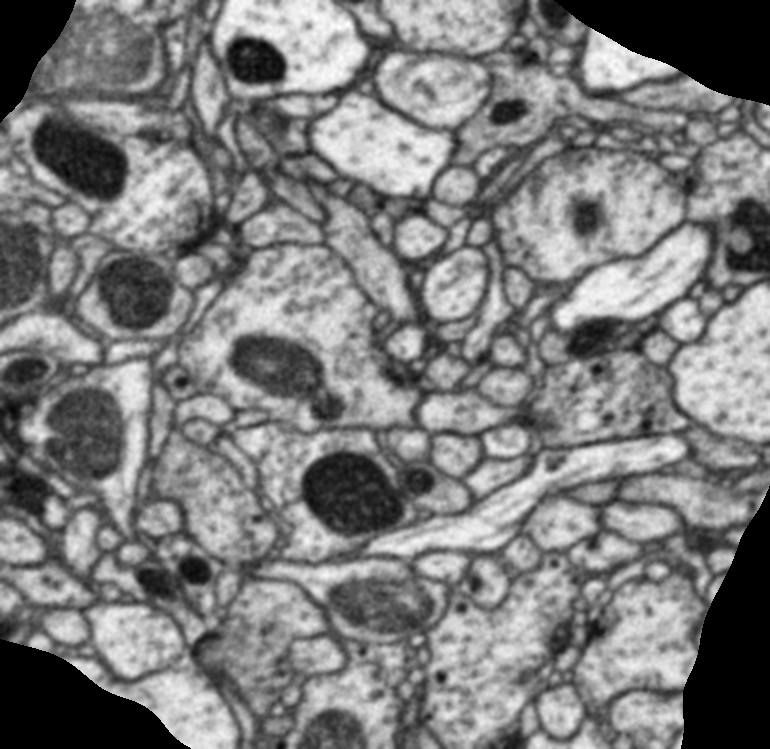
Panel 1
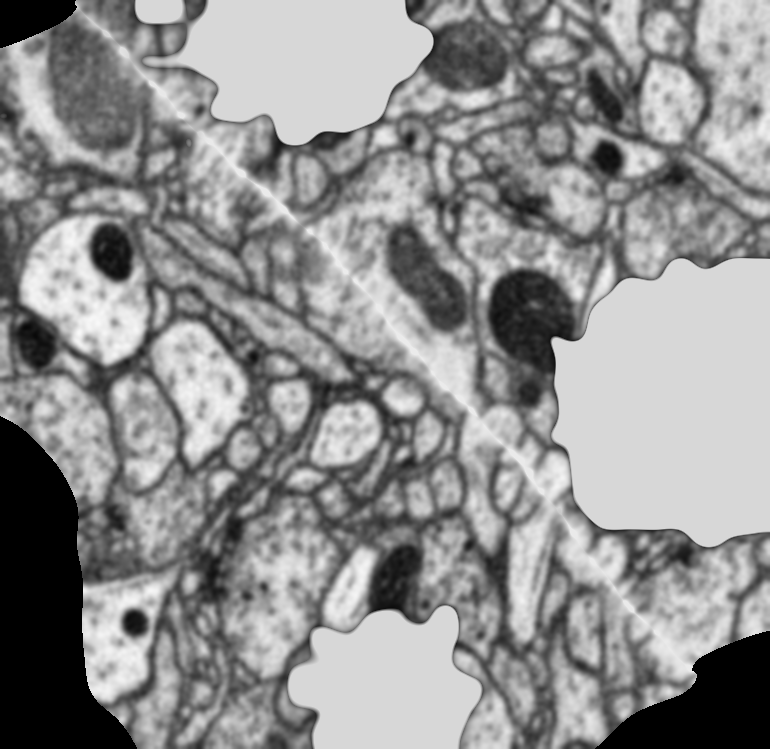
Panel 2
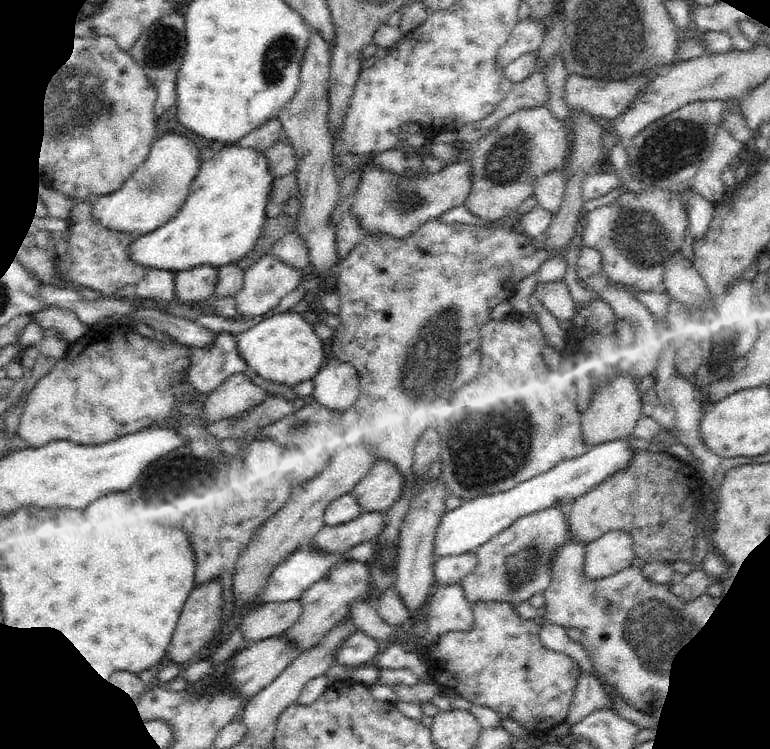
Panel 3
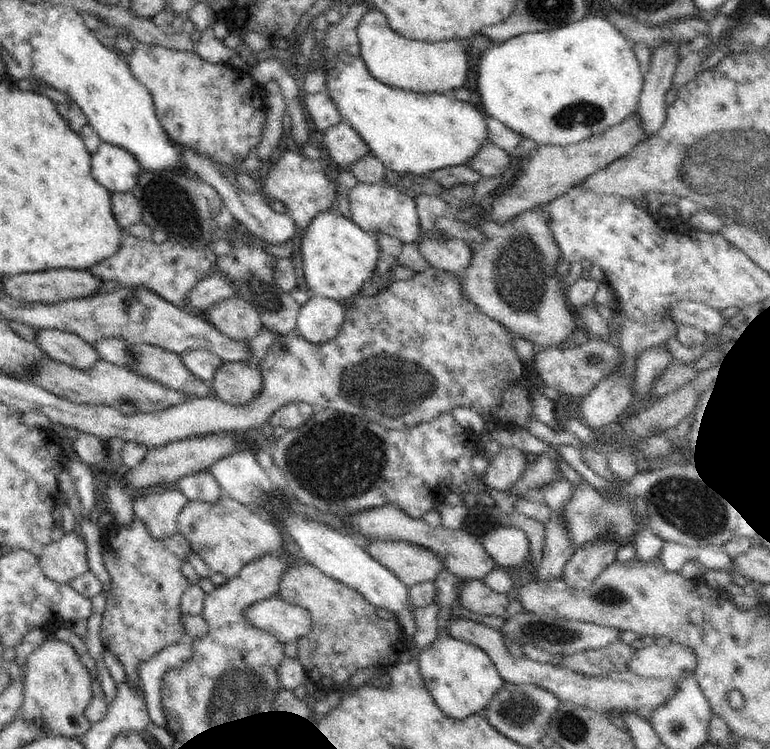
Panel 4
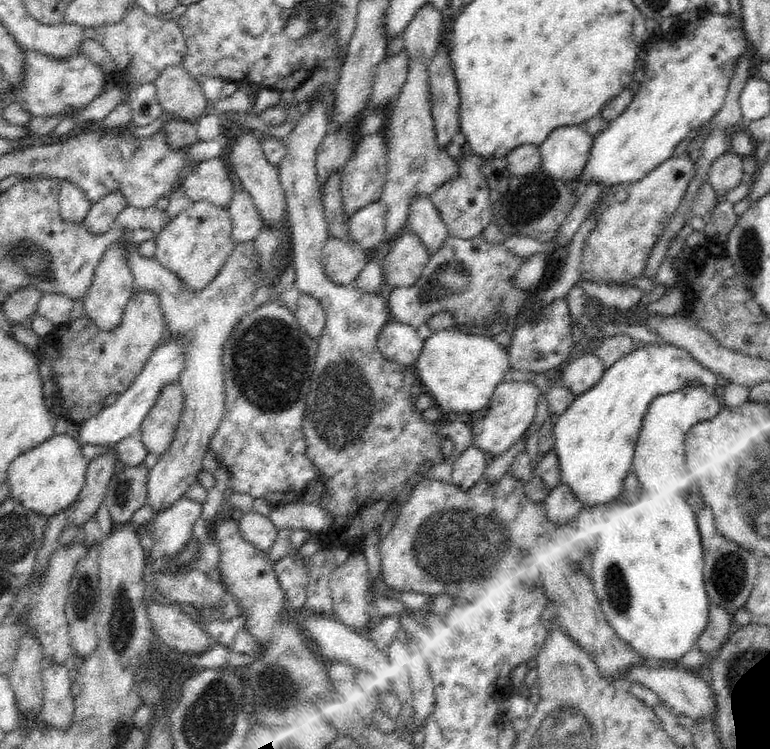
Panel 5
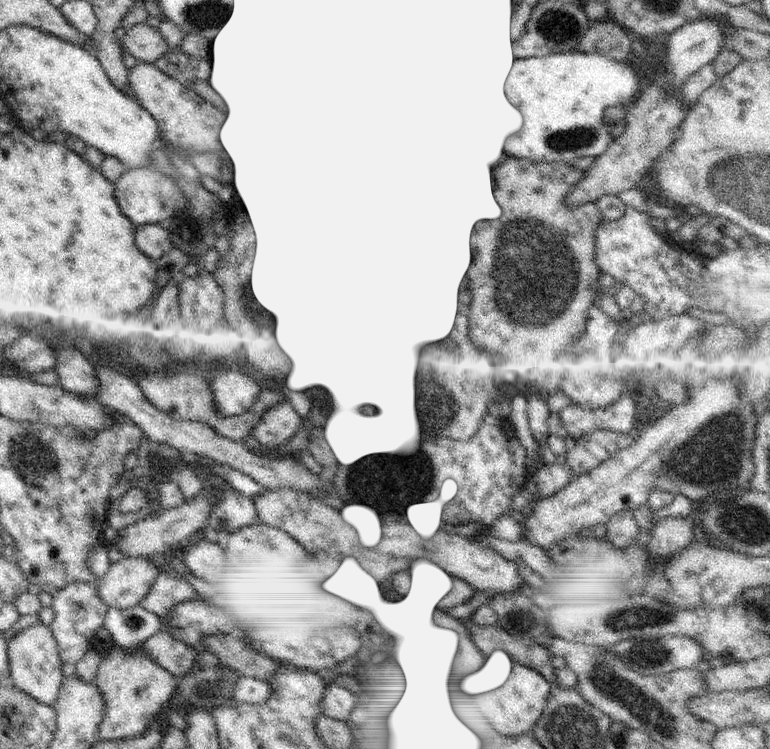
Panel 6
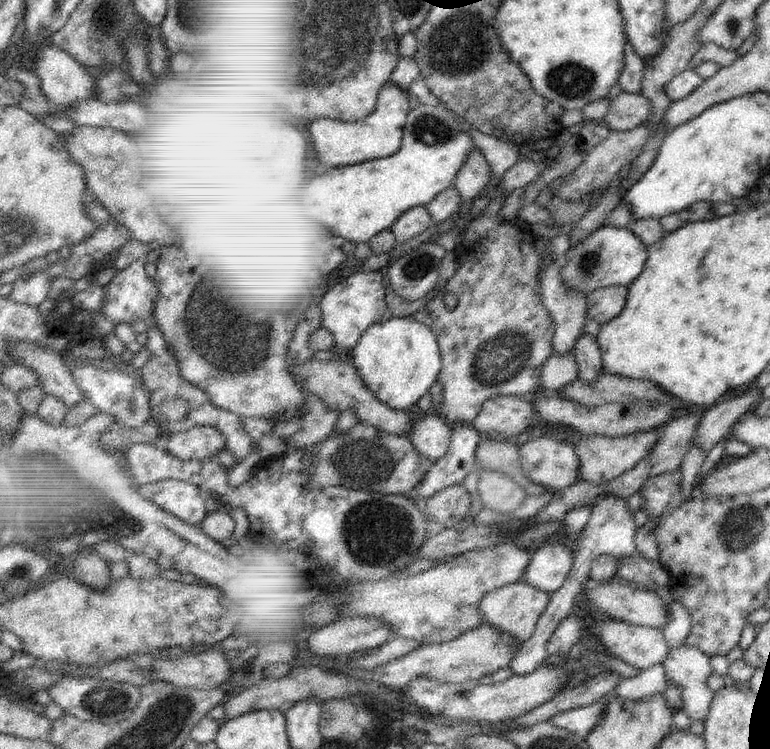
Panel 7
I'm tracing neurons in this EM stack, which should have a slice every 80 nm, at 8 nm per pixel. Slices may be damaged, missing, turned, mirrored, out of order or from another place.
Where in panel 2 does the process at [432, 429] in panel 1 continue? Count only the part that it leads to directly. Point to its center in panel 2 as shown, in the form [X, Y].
[475, 454]

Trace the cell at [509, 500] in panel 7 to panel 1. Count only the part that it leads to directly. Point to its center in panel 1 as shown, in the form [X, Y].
[453, 455]

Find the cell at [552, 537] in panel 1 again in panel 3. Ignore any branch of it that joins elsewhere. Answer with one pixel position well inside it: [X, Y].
[324, 604]

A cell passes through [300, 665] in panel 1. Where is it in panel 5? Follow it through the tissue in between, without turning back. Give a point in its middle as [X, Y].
[105, 302]

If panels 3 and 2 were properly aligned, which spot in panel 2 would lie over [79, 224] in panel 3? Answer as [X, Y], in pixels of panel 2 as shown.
[128, 514]

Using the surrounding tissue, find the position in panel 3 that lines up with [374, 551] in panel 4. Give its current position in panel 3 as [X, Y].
[585, 445]

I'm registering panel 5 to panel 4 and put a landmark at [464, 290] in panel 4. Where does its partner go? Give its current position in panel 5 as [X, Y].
[432, 492]

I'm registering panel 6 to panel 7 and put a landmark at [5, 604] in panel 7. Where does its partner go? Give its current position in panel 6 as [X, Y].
[765, 559]

